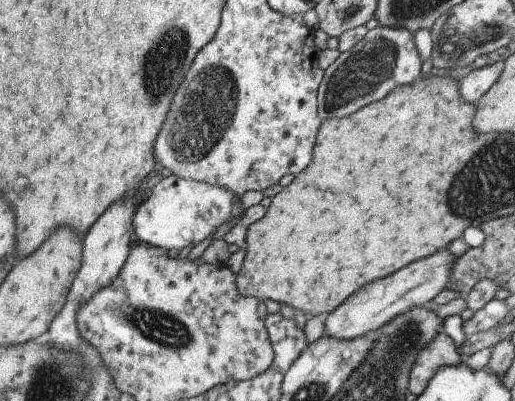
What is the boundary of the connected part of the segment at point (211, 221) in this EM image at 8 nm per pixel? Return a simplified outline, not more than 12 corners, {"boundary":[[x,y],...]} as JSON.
{"boundary":[[161,178],[133,214],[136,241],[172,255],[236,223],[225,188]]}

